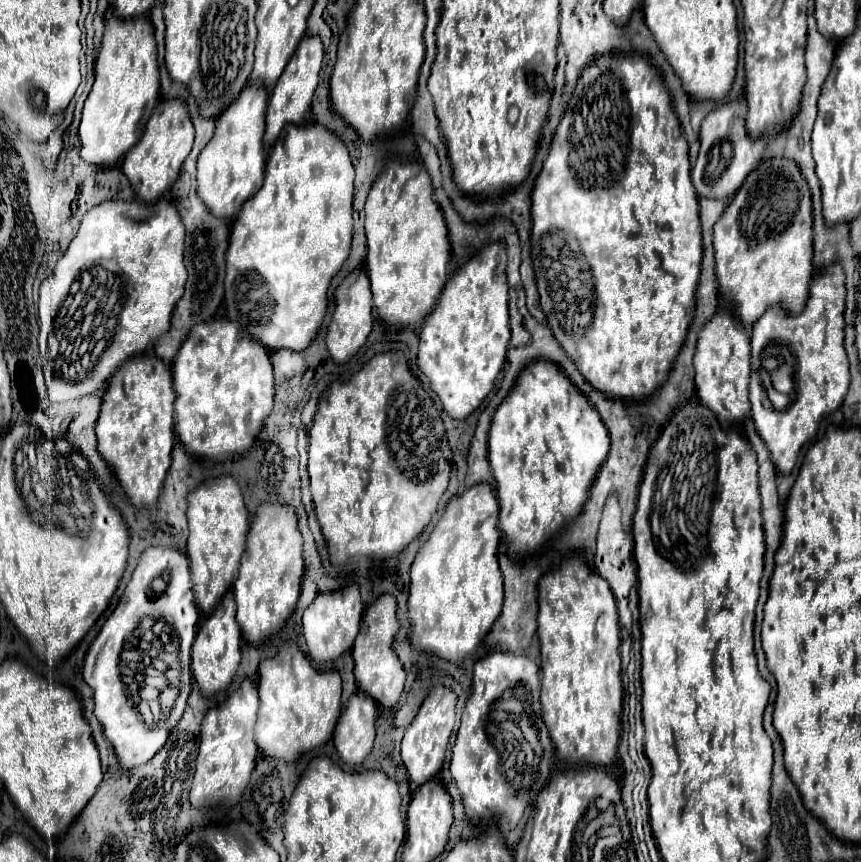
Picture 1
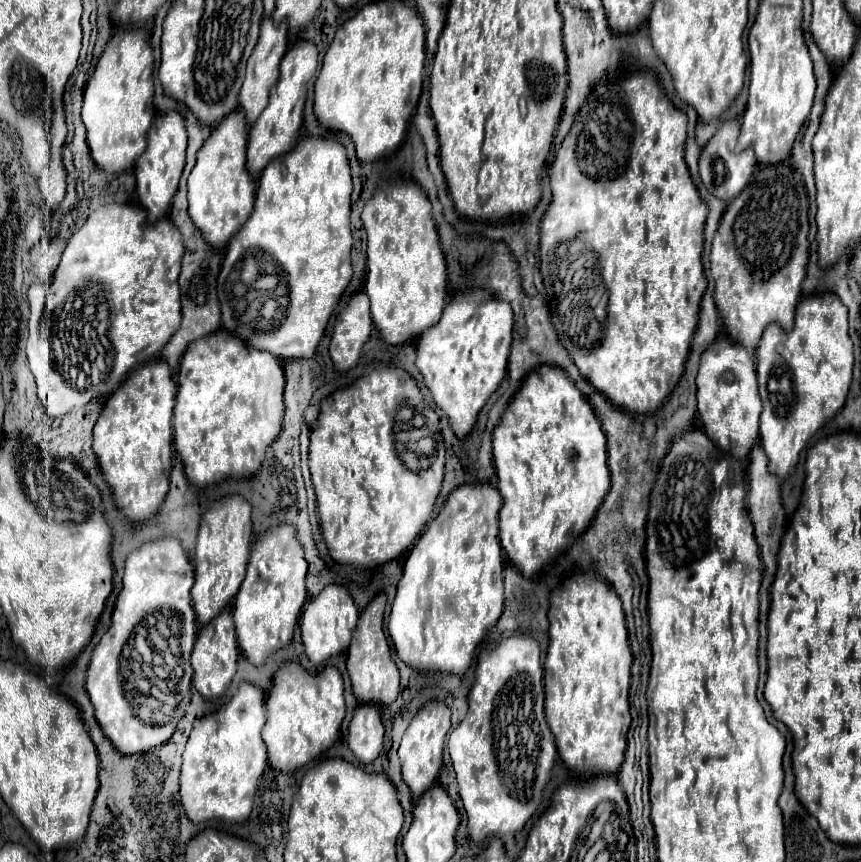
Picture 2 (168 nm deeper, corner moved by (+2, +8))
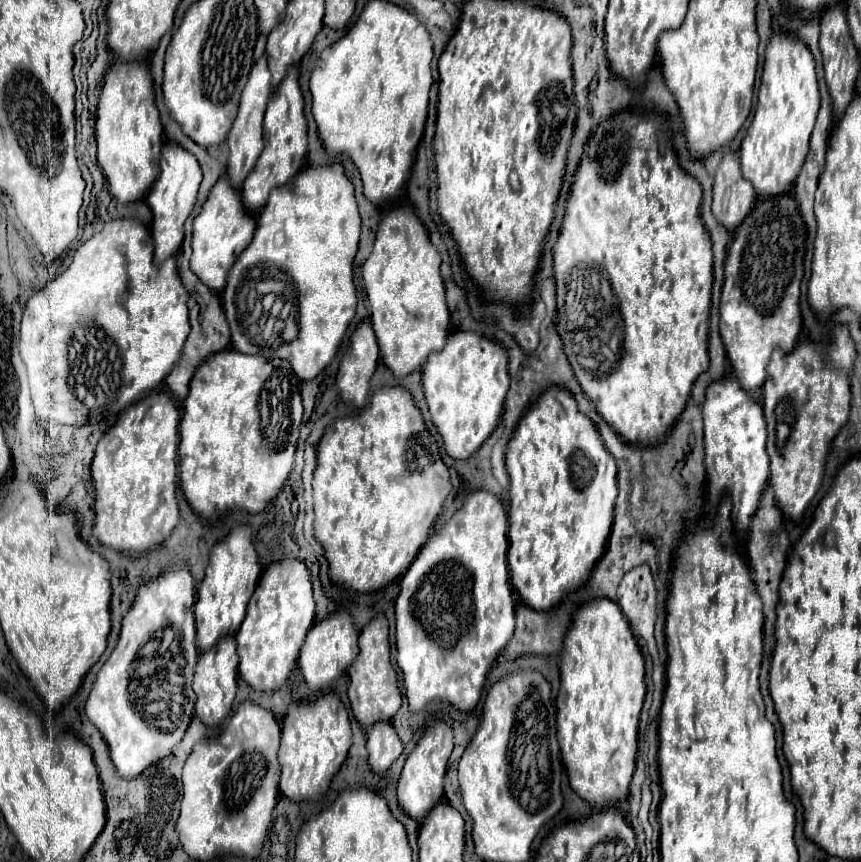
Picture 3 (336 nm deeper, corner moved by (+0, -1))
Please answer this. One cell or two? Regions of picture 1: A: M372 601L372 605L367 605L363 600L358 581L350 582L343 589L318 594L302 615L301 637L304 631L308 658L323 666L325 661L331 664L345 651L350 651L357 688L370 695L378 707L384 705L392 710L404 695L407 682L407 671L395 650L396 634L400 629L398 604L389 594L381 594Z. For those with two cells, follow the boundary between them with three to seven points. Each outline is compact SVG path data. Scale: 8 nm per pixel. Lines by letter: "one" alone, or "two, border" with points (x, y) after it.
A: two, border (366, 604), (362, 611), (357, 635), (350, 650)

